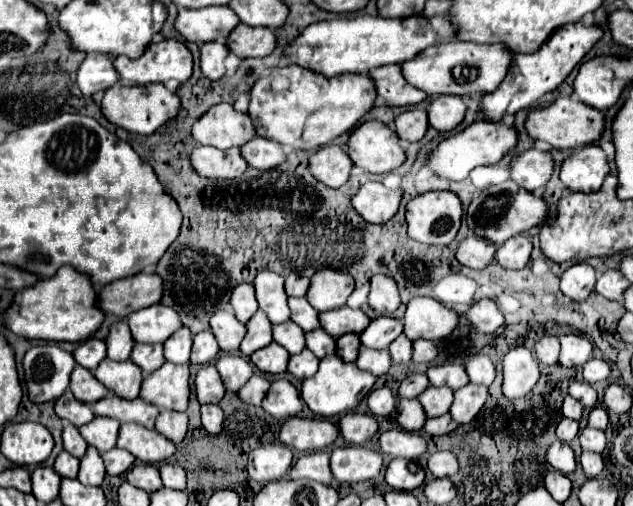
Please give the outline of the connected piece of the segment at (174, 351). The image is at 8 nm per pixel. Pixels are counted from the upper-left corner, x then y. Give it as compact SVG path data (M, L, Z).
M188 327L178 329L166 343L164 343L164 357L170 363L188 363L190 349L192 349L194 333Z

